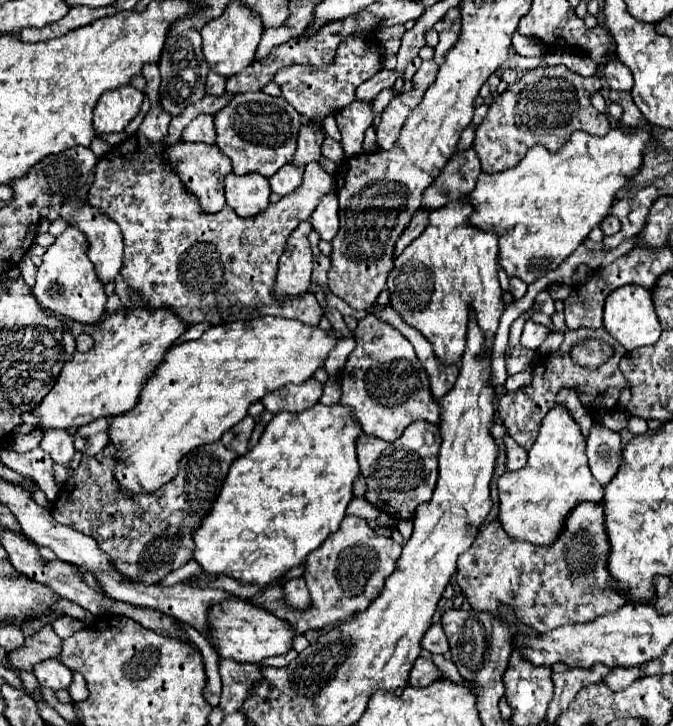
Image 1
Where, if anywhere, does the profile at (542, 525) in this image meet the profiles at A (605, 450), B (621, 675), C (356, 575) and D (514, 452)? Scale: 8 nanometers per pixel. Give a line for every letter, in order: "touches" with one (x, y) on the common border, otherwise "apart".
A: touches (589, 467)
B: apart
C: apart
D: touches (522, 466)

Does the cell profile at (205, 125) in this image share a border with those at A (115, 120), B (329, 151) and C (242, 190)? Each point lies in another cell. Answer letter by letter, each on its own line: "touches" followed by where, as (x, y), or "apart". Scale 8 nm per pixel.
A: apart
B: apart
C: apart

